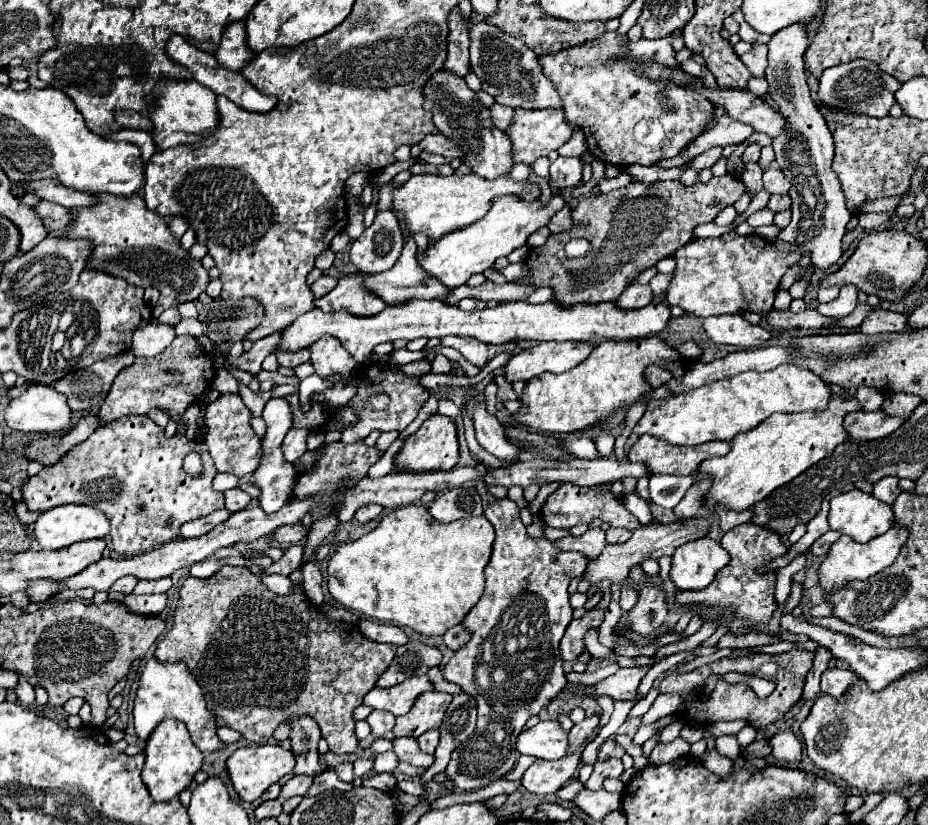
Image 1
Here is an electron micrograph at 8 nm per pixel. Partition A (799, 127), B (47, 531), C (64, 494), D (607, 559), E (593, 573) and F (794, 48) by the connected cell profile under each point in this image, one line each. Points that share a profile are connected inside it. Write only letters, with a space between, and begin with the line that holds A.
A F
B
C
D E

